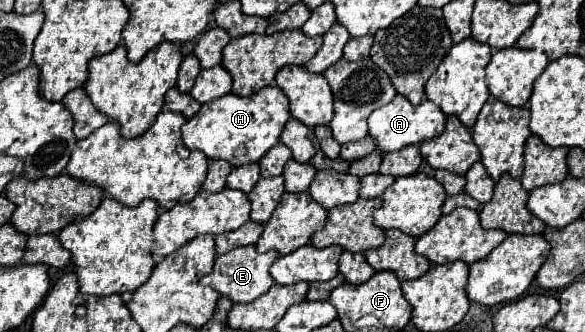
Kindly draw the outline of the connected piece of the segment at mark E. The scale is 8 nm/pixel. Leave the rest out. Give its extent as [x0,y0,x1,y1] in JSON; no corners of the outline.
[201,245,279,303]

